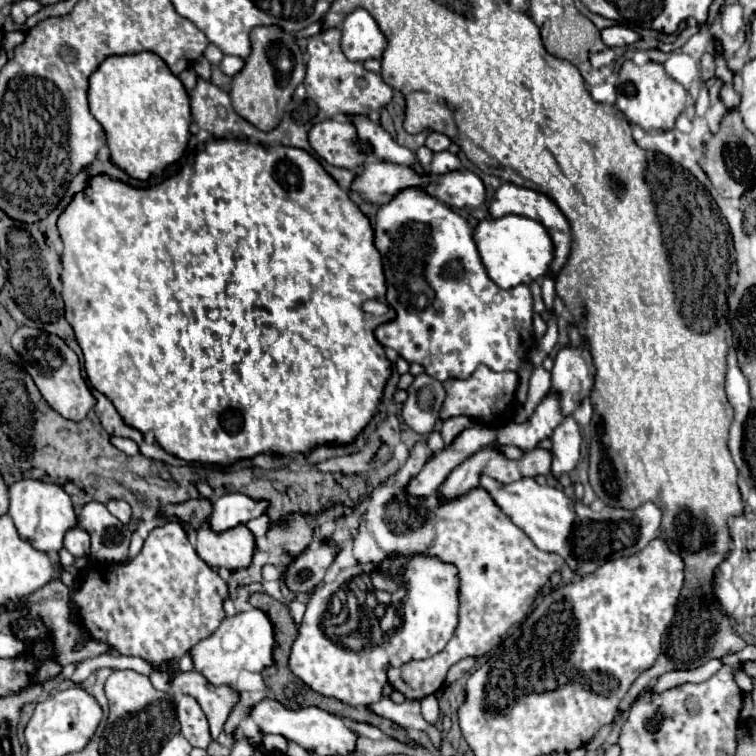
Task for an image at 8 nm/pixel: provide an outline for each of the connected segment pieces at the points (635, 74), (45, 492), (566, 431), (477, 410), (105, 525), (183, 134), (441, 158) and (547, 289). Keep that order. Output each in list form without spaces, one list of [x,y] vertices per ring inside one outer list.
[[[626,60],[618,72],[618,100],[616,108],[626,116],[626,120],[642,126],[644,130],[670,130],[674,128],[674,120],[686,108],[688,92],[682,84],[670,78],[662,64],[646,62],[644,66],[636,66],[632,60]]]
[[[24,478],[10,486],[10,518],[14,520],[14,526],[22,540],[30,542],[36,550],[42,552],[58,552],[62,548],[64,532],[72,526],[76,526],[76,514],[72,508],[70,496],[64,492],[62,486]]]
[[[570,414],[552,434],[552,474],[568,474],[580,460],[580,428],[576,418]]]
[[[478,366],[476,372],[468,378],[448,378],[444,382],[446,400],[442,404],[440,418],[448,420],[452,416],[466,414],[470,418],[482,420],[482,424],[494,424],[494,426],[506,424],[506,420],[510,416],[512,402],[514,402],[516,386],[518,386],[518,374],[516,372],[494,372],[488,366]]]
[[[88,502],[80,516],[78,526],[82,526],[90,538],[90,556],[98,562],[124,562],[128,558],[130,530],[126,524],[118,522],[104,504]]]
[[[138,52],[124,56],[108,56],[90,76],[88,100],[92,116],[102,124],[110,158],[116,166],[126,170],[132,178],[148,180],[152,174],[160,174],[168,164],[180,160],[190,138],[190,96],[178,76],[166,66],[166,62],[154,52]]]
[[[444,150],[444,152],[434,152],[432,164],[430,164],[430,174],[444,174],[450,170],[458,170],[460,168],[460,160],[456,154]]]
[[[546,275],[541,284],[542,298],[547,311],[550,311],[553,307],[553,302],[556,296],[555,291],[556,279],[551,275]]]

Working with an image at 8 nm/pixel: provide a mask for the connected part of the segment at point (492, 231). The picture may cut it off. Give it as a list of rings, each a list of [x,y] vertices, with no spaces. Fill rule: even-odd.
[[[504,216],[480,220],[474,228],[474,242],[478,246],[482,264],[488,276],[500,288],[514,288],[518,284],[530,284],[532,280],[544,276],[552,262],[552,240],[546,228],[526,216]]]

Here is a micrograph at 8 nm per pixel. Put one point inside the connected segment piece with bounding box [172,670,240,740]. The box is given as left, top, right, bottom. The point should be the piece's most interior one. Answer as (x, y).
(217, 702)

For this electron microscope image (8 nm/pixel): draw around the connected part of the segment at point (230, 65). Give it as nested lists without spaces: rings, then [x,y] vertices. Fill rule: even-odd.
[[[224,56],[220,62],[220,70],[228,76],[234,76],[242,66],[244,66],[244,60],[238,56]]]

